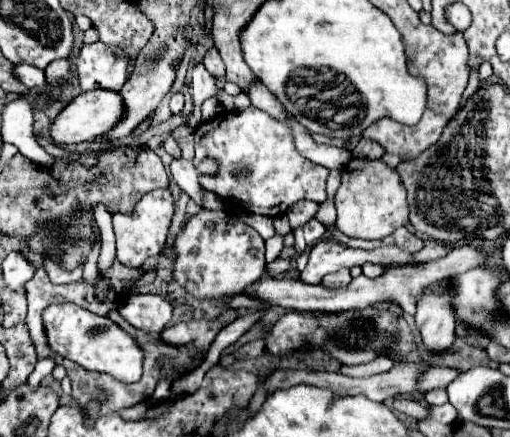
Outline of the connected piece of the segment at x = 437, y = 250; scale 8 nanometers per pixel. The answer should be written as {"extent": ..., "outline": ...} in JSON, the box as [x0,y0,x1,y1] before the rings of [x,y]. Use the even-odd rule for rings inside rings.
{"extent":[415,239,447,263],"outline":[[[427,239],[425,247],[419,253],[415,253],[415,259],[421,261],[421,263],[425,263],[425,261],[433,261],[433,259],[439,259],[439,257],[445,257],[445,255],[447,255],[445,245],[441,245],[439,241]]]}

